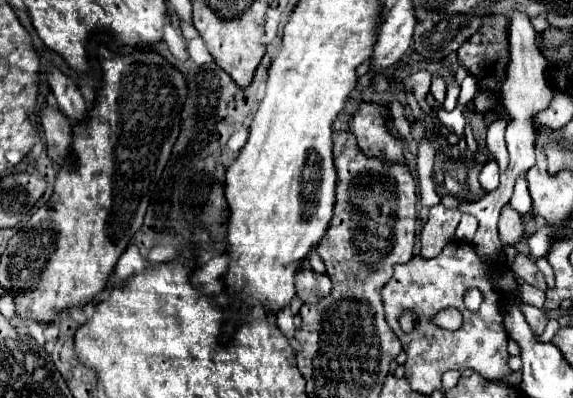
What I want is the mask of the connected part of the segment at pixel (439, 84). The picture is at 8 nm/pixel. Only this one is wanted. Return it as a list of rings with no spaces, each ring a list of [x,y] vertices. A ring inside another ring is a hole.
[[[441,76],[433,78],[433,84],[431,84],[431,94],[435,96],[435,100],[437,100],[439,104],[443,104],[445,94],[447,94],[447,86],[445,86],[445,80],[443,80]]]

